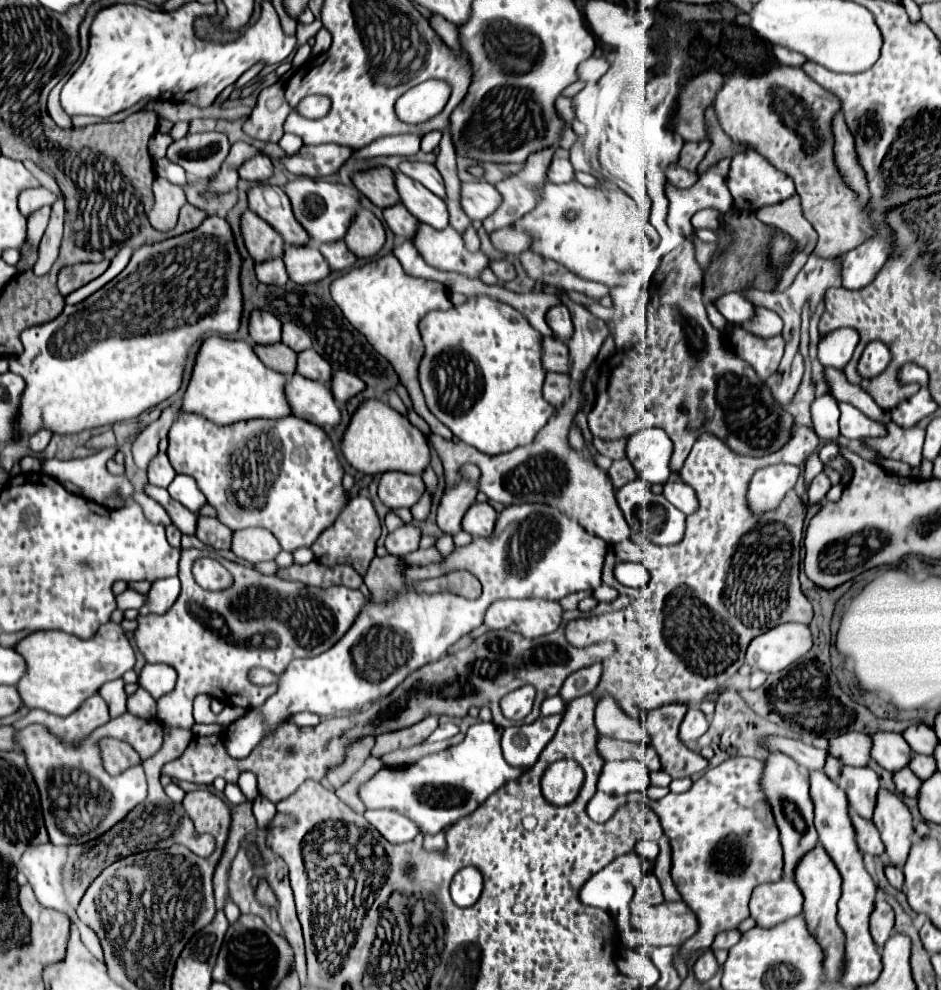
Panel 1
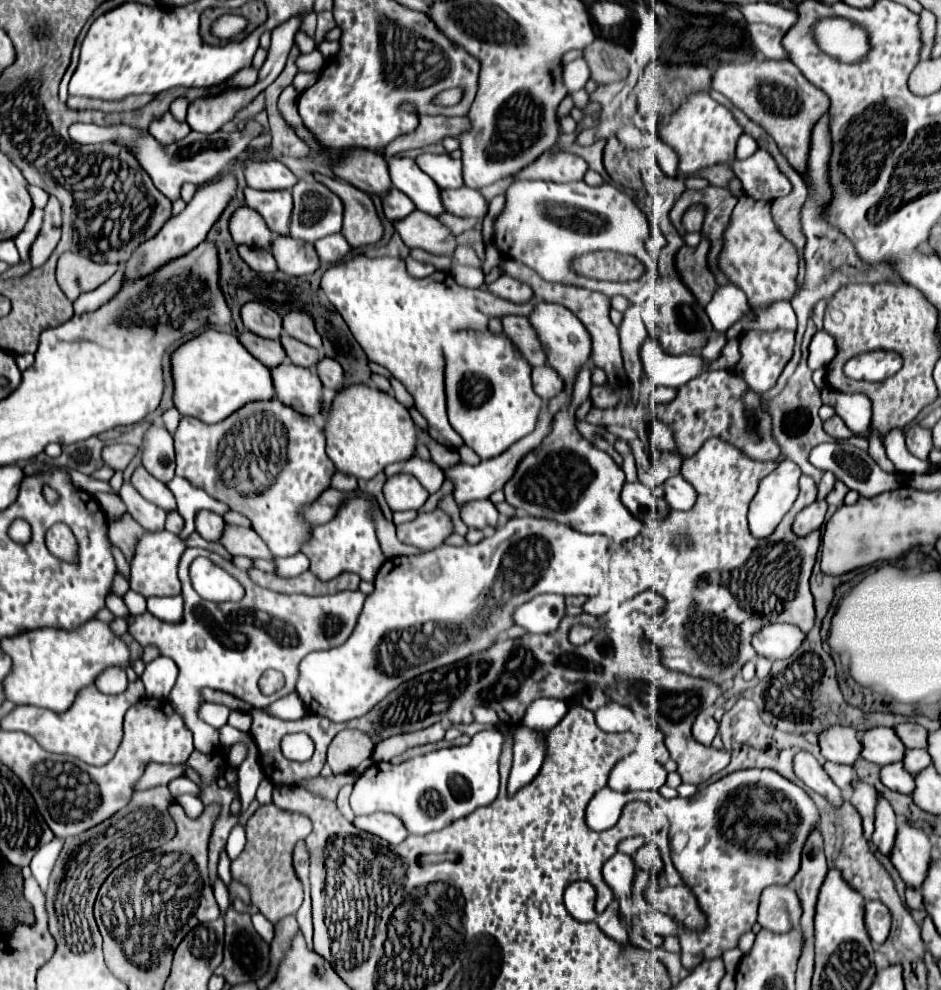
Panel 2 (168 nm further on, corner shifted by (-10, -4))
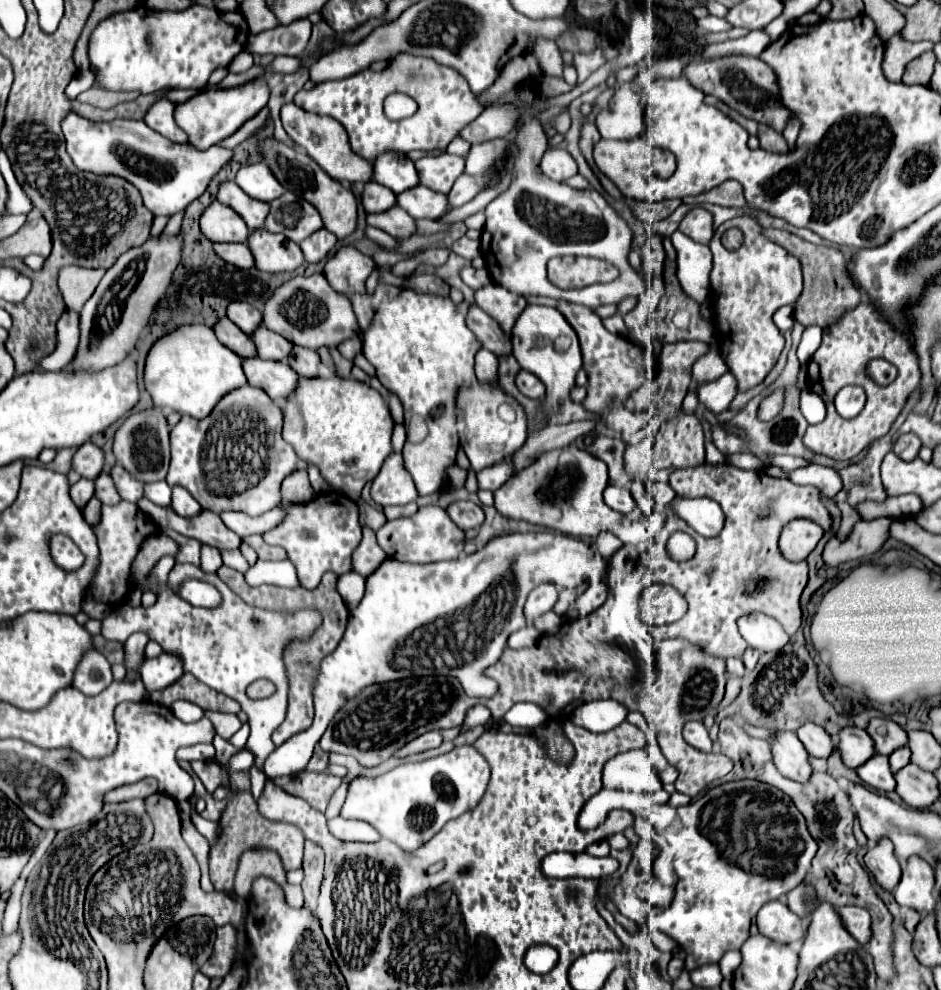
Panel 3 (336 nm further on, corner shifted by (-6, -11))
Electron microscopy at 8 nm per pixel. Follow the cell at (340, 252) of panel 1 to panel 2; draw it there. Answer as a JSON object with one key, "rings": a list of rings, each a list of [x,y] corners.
{"rings":[[[340,233],[330,235],[330,237],[324,237],[322,241],[316,241],[314,247],[318,249],[320,261],[322,261],[322,263],[330,263],[330,265],[340,263],[340,259],[350,251],[348,241],[346,241],[344,235],[340,235]]]}

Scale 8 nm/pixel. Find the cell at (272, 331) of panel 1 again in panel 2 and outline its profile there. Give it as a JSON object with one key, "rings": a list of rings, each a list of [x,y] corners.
{"rings":[[[250,303],[242,307],[242,321],[248,331],[264,339],[280,339],[282,335],[282,317],[274,309],[262,303]]]}

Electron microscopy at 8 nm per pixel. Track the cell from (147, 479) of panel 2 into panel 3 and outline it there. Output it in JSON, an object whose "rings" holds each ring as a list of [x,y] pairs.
{"rings":[[[114,464],[112,470],[110,470],[110,478],[114,480],[114,486],[120,494],[122,500],[128,500],[128,502],[136,502],[138,498],[142,498],[142,482],[134,480],[132,476],[128,476],[128,472],[120,466],[120,464]]]}

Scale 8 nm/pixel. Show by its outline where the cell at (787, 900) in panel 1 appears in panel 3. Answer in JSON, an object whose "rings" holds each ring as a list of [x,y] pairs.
{"rings":[[[768,902],[758,910],[758,930],[766,938],[778,942],[778,944],[792,944],[804,938],[804,924],[802,920],[790,912],[790,908],[780,902]]]}

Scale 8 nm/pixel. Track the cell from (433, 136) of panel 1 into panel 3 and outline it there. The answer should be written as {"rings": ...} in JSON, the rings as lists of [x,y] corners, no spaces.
{"rings":[[[456,136],[456,138],[448,144],[448,148],[446,148],[448,154],[458,154],[458,156],[466,156],[468,150],[470,150],[470,144],[468,144],[464,138],[460,138],[460,136]]]}

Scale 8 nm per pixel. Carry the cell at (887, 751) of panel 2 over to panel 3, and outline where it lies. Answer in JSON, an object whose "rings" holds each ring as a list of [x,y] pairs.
{"rings":[[[846,726],[838,732],[836,748],[842,754],[842,762],[848,768],[858,768],[858,764],[864,764],[870,756],[874,756],[874,746],[870,742],[870,736],[856,726]]]}

